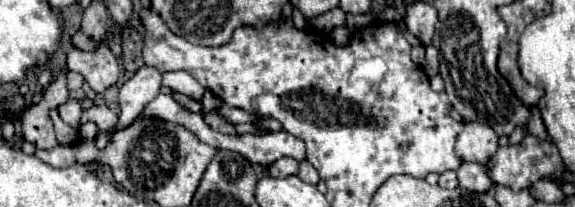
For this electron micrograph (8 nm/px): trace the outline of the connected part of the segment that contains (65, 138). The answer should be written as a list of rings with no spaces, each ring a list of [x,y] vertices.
[[[52,110],[52,112],[50,112],[50,118],[52,118],[54,128],[56,128],[58,144],[60,144],[60,146],[74,146],[74,144],[78,142],[78,138],[80,138],[78,130],[76,130],[76,128],[72,128],[72,126],[68,126],[68,124],[64,124],[64,122],[60,120],[60,116],[58,116],[58,112],[56,112],[56,110]]]

